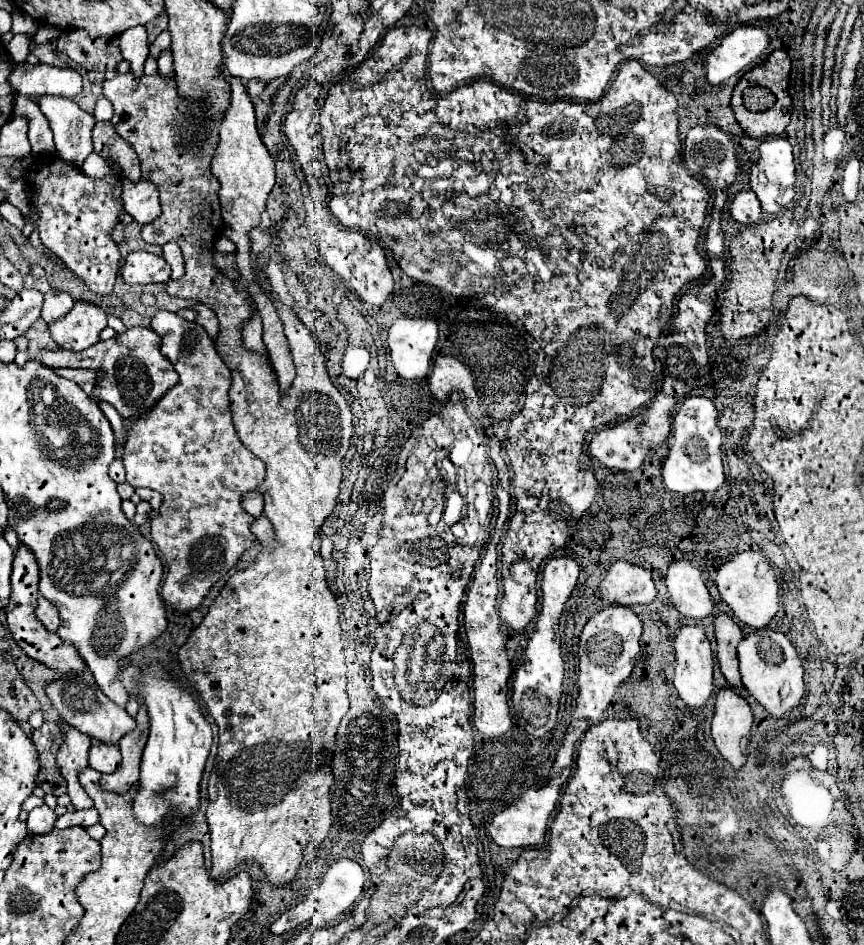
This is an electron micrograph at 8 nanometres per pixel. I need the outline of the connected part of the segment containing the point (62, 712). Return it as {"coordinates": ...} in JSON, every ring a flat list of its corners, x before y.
{"coordinates":[[84,668,82,672,70,672,70,674,64,674,60,678,50,680,46,684,46,694,48,694,52,706,56,708,58,716,66,724,78,728,82,734,88,734,94,740,116,744,126,732,136,728,136,720,132,716,128,716,126,710,120,710,114,702,110,702,102,694,102,690,96,686,94,676,88,668]]}

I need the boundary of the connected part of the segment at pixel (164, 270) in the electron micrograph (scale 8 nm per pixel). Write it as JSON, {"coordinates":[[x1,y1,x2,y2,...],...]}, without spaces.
{"coordinates":[[130,252,122,264,122,278,128,284,168,282,170,266,162,256,148,254,148,252]]}

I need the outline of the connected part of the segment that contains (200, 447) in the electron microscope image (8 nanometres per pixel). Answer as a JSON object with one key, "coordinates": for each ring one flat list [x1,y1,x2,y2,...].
{"coordinates":[[166,310,156,312,152,318,152,330,162,338,160,352,172,362,180,380,178,386,172,388,152,412,148,412,148,416,140,416,132,422,122,462,126,468,126,480,132,486,146,486,160,492,164,498,158,516,152,520,152,542,158,546,168,568,162,596,176,610,190,612,200,606,214,582,218,582,238,562,244,550,252,546,254,534,250,532,250,522,254,518,242,510,240,498,244,492,258,488,264,480,266,468,236,434,228,400,230,368,218,356,208,332,200,324,188,322]]}

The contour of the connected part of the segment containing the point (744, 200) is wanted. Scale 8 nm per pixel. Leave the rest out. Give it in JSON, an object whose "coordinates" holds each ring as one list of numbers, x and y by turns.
{"coordinates":[[752,190,748,192,740,192,734,200,732,200,732,218,744,226,750,224,758,224,762,220,762,208,760,208,760,200,756,198,756,194]]}

